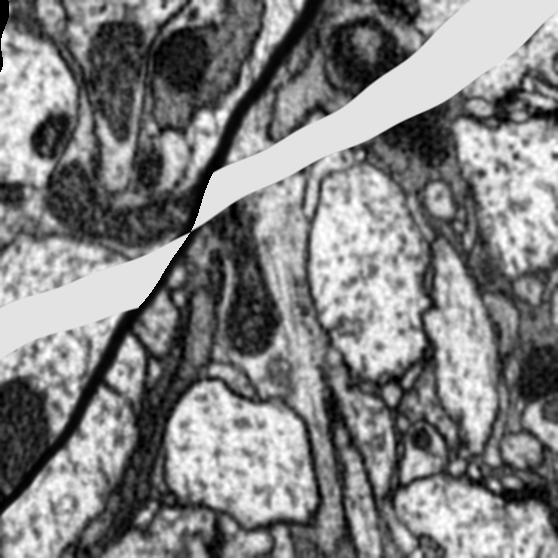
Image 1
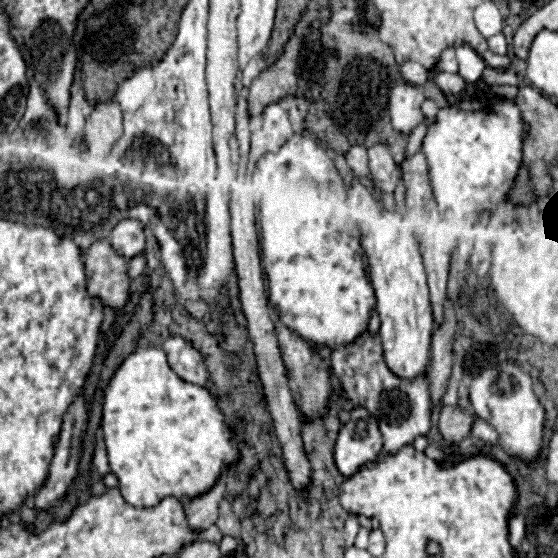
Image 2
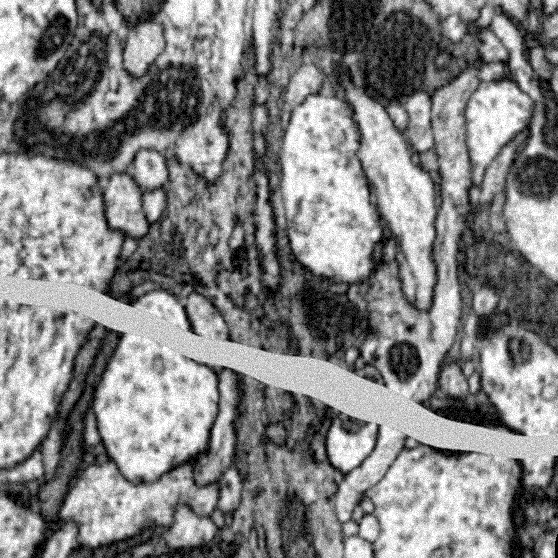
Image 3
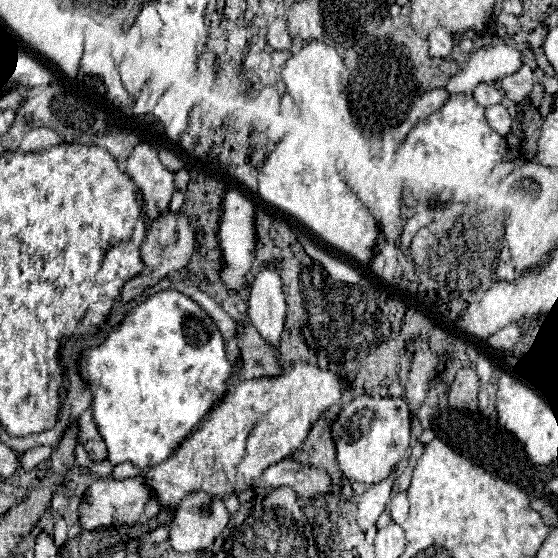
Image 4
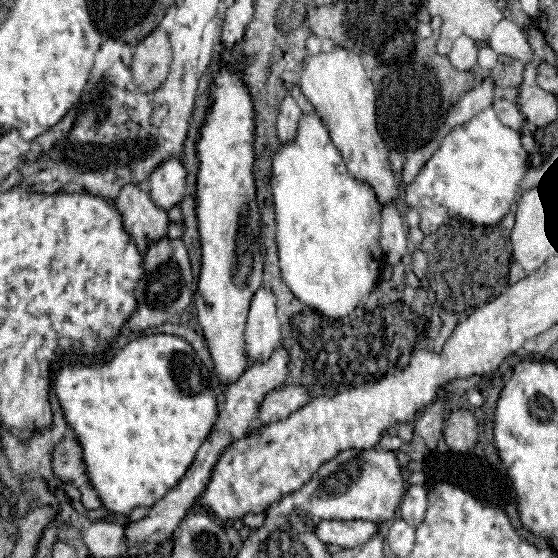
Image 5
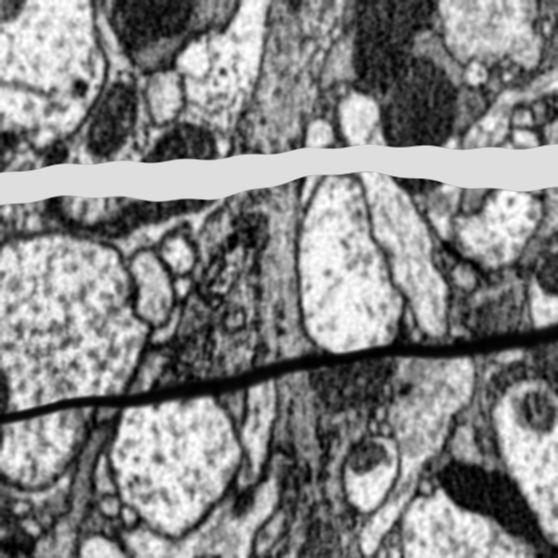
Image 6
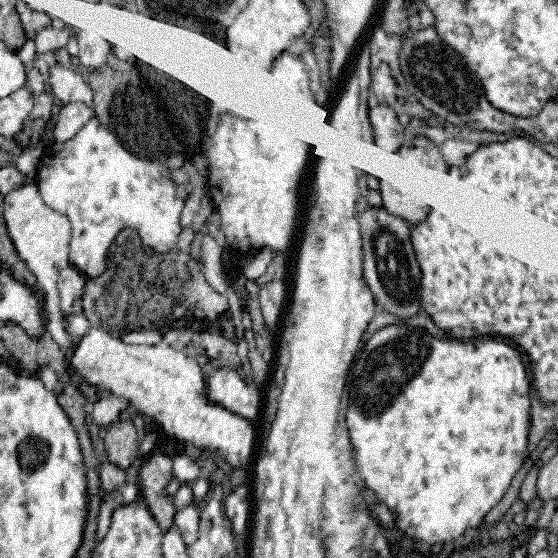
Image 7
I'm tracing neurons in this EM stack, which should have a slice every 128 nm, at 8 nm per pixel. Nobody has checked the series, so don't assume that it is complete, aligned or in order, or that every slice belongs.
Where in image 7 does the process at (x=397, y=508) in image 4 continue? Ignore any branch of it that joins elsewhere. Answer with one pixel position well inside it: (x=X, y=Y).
(x=185, y=520)

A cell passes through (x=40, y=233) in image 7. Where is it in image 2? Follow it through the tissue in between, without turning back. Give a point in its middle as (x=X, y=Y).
(x=528, y=272)

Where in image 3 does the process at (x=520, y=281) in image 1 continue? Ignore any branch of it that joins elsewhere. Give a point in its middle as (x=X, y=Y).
(x=498, y=222)

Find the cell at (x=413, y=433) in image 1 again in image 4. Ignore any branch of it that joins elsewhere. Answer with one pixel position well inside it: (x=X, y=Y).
(x=370, y=436)

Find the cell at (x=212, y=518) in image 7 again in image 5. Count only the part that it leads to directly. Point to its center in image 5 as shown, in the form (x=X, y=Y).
(x=348, y=534)

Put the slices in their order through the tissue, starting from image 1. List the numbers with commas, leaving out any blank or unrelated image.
1, 2, 3, 6, 4, 5, 7

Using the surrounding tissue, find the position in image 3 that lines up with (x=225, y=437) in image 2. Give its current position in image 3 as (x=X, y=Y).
(x=227, y=407)

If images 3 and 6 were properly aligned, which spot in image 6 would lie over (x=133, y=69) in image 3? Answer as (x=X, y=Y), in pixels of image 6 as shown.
(x=152, y=133)

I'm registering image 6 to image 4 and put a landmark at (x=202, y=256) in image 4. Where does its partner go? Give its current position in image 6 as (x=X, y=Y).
(x=209, y=348)

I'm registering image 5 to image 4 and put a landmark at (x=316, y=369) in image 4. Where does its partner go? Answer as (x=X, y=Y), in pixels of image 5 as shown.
(x=313, y=413)

